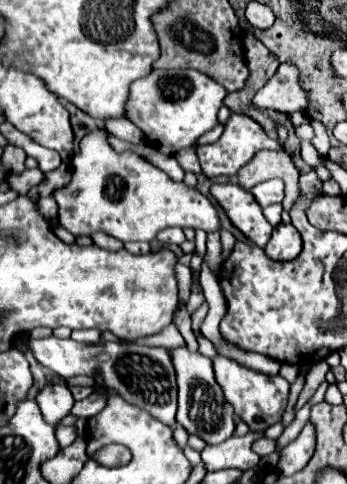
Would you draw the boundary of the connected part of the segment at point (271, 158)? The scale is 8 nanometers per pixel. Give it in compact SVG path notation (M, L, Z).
M260 150L238 172L238 184L246 190L250 190L258 182L264 182L264 180L270 180L270 178L284 180L285 196L282 207L289 212L300 196L300 189L298 178L296 178L296 166L288 160L288 154L284 150L280 150L280 152Z

